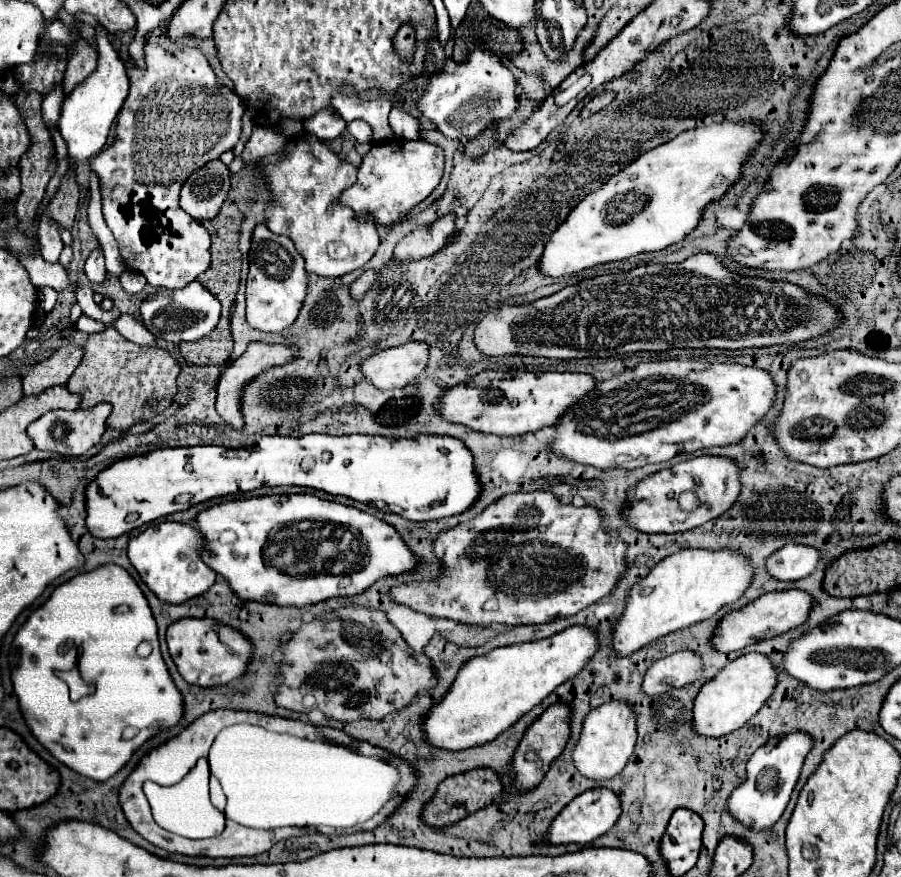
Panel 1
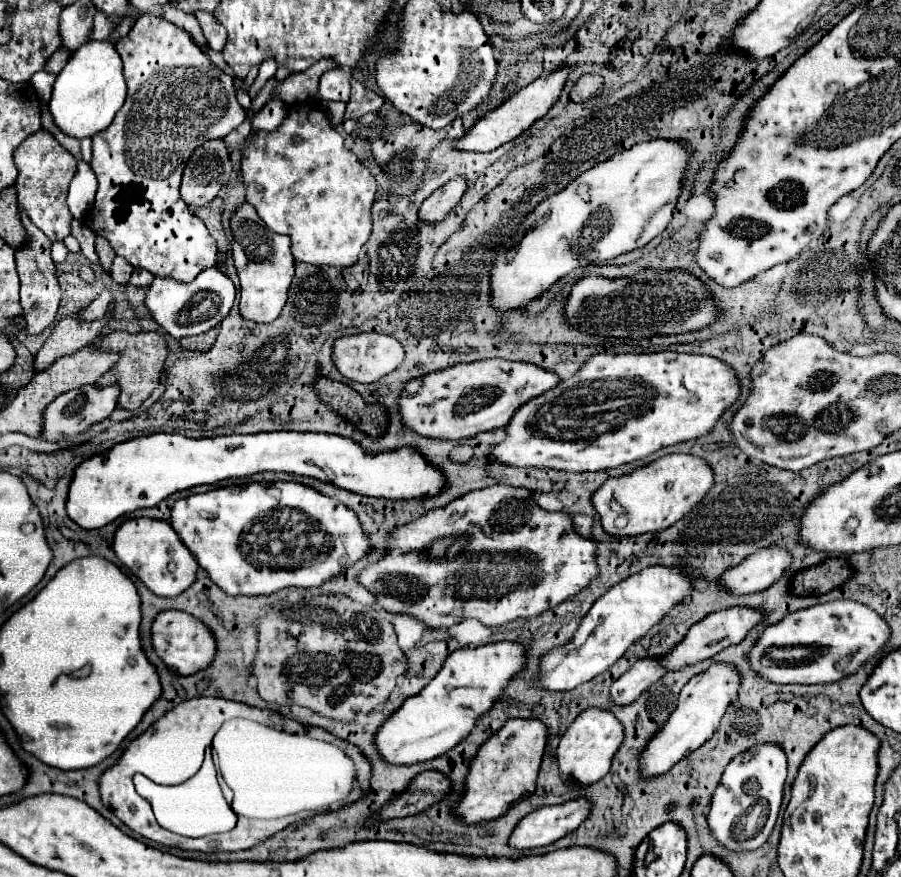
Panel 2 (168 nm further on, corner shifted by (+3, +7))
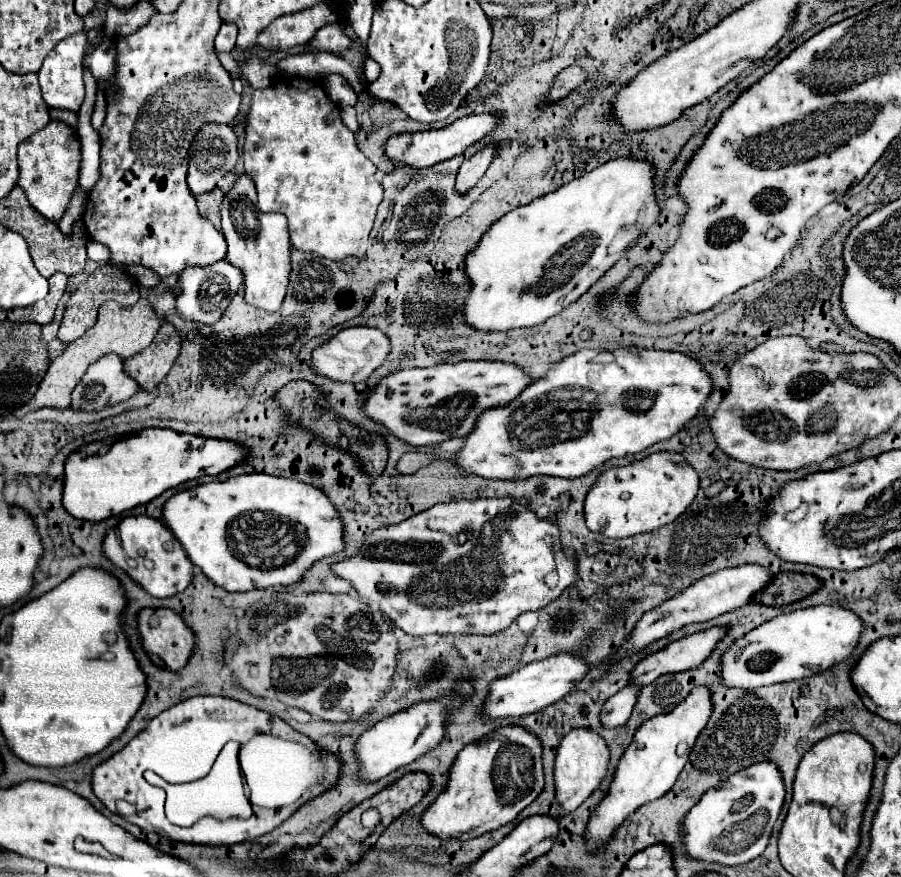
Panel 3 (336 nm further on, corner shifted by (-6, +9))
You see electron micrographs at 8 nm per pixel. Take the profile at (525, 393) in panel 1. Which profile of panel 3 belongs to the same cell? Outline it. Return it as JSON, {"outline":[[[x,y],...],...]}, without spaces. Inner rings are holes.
{"outline":[[[497,360],[407,368],[385,376],[371,392],[365,410],[403,442],[411,446],[431,446],[445,442],[451,436],[469,436],[483,412],[507,406],[533,382],[535,380],[517,364]]]}

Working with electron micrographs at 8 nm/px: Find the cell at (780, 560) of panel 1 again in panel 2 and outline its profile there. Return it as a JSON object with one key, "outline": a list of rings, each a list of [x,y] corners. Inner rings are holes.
{"outline":[[[758,548],[744,562],[720,576],[720,586],[730,594],[754,594],[770,588],[790,566],[792,558],[782,548]]]}

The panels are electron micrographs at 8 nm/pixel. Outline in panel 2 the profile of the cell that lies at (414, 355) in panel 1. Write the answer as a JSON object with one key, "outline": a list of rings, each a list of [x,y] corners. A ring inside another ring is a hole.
{"outline":[[[376,332],[340,336],[334,340],[334,348],[332,348],[332,362],[338,368],[338,372],[344,378],[348,378],[352,382],[362,382],[362,384],[376,382],[378,378],[396,370],[400,366],[402,358],[404,358],[404,348],[392,336],[376,334]]]}

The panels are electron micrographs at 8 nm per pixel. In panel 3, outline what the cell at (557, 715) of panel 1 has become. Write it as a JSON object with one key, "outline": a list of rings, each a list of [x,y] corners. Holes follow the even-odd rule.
{"outline":[[[503,726],[487,734],[483,740],[469,744],[459,752],[453,768],[451,768],[451,782],[447,784],[447,790],[425,810],[423,814],[423,826],[439,836],[439,838],[457,838],[457,840],[469,840],[477,838],[485,832],[497,830],[509,822],[513,822],[523,808],[527,808],[543,790],[543,746],[541,740],[529,732],[523,726]],[[527,750],[533,756],[533,768],[527,768]]]}

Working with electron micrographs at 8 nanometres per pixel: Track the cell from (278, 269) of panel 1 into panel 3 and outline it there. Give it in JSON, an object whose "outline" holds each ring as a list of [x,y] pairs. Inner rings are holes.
{"outline":[[[247,174],[239,176],[235,186],[225,194],[221,206],[223,236],[229,244],[225,260],[243,270],[245,276],[245,302],[265,310],[279,312],[287,294],[291,272],[291,238],[283,214],[265,214],[257,208],[257,196]]]}

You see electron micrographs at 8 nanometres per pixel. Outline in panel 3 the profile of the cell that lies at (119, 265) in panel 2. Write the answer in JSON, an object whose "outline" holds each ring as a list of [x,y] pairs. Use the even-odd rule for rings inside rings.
{"outline":[[[93,240],[87,242],[87,256],[91,260],[95,260],[95,262],[109,262],[109,254],[111,252],[109,252],[107,246],[103,246],[99,242],[93,242]]]}

